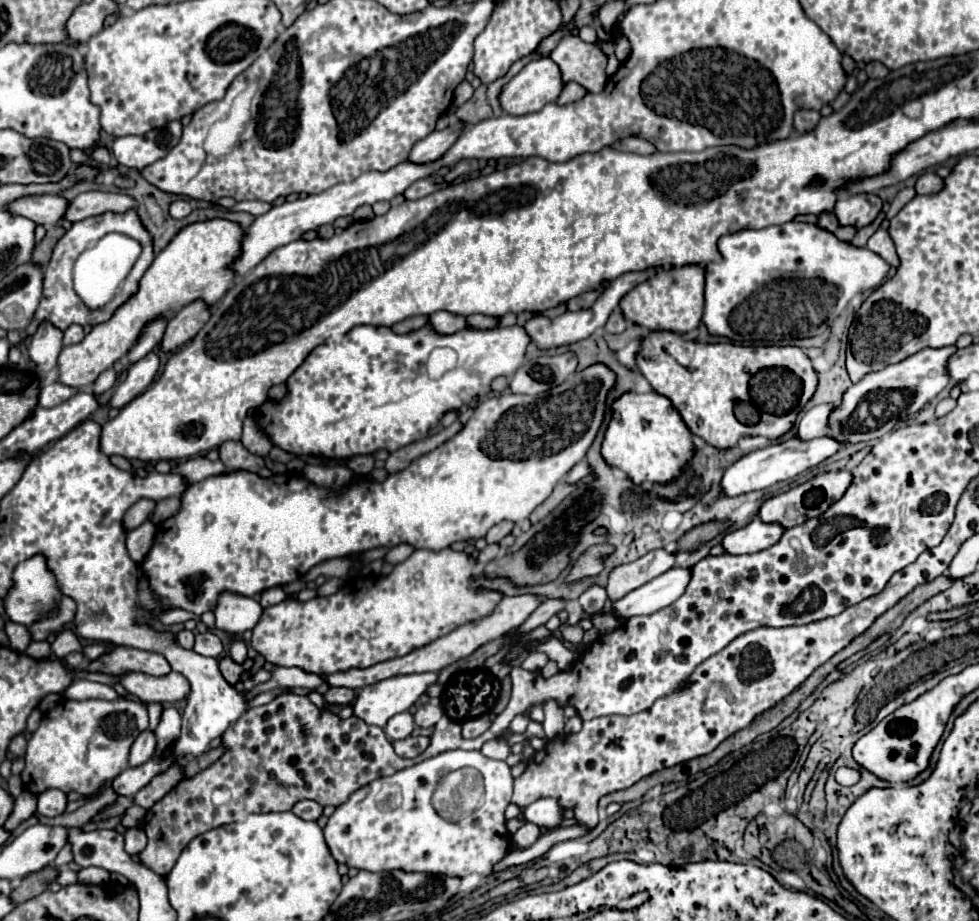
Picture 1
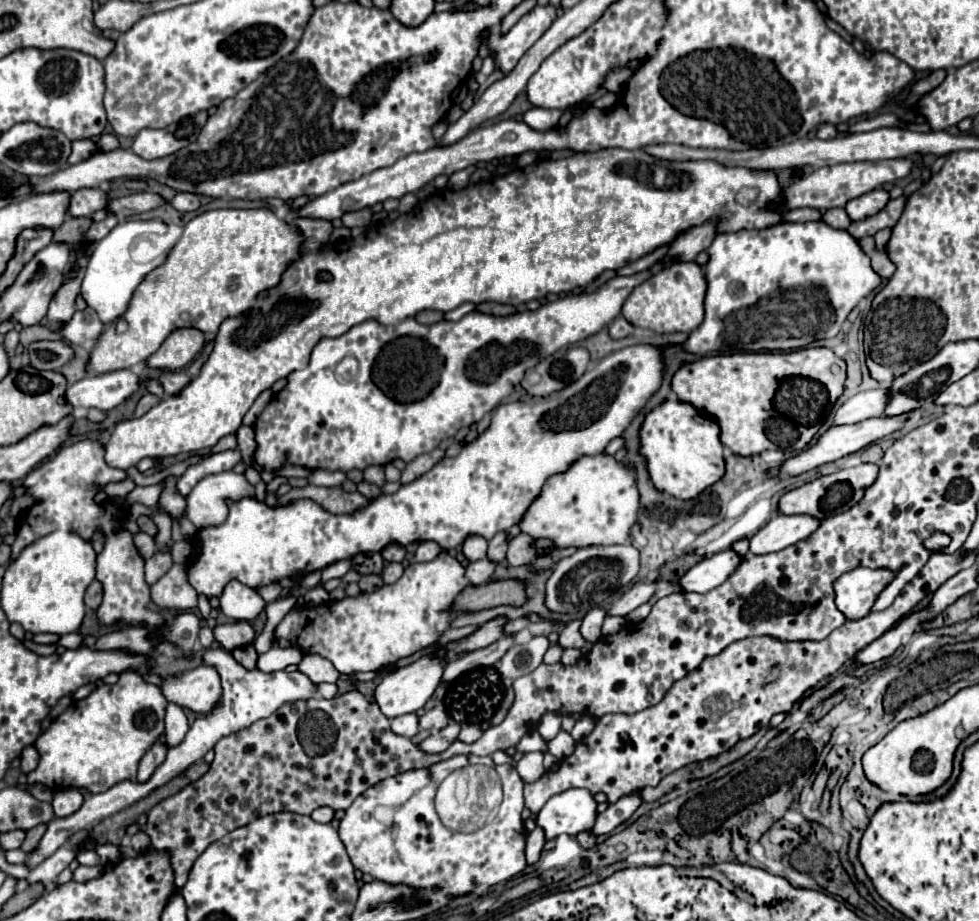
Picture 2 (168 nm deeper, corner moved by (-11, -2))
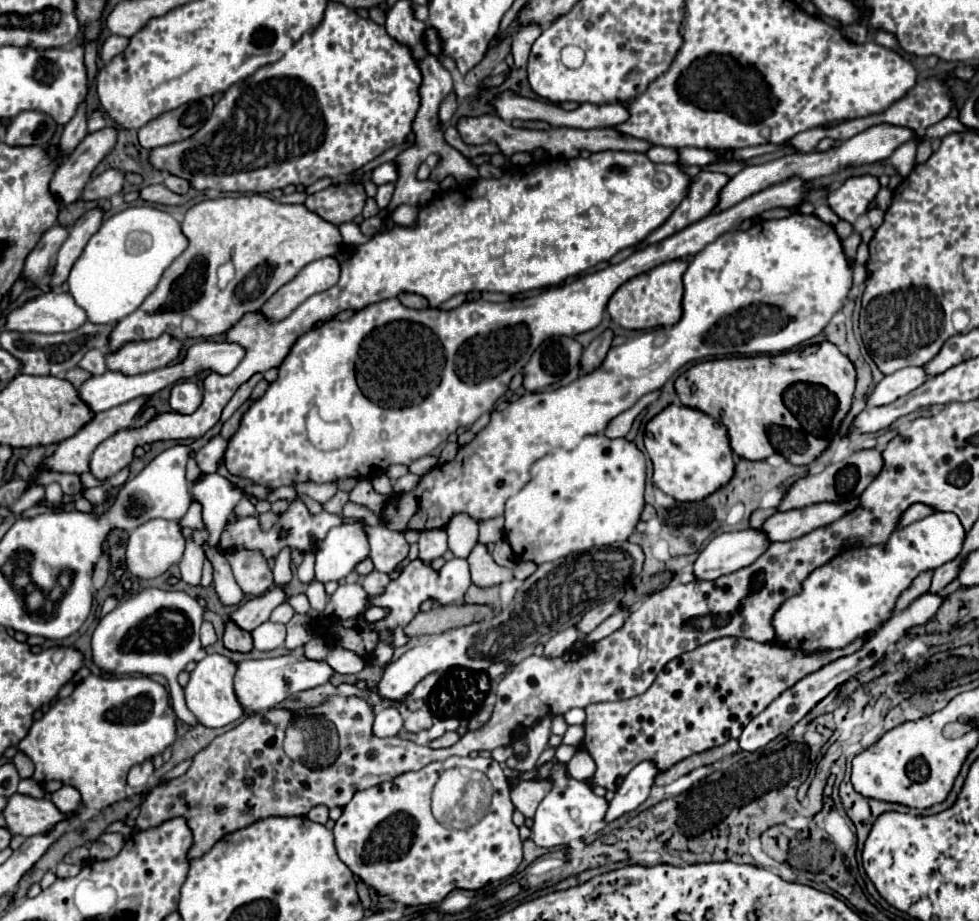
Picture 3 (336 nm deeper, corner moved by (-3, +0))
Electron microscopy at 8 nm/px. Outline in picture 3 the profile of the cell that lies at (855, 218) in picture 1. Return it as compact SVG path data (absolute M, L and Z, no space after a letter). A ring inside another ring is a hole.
M875 176L849 178L839 188L833 188L827 196L833 212L847 222L855 222L861 214L869 210L879 192L879 180Z

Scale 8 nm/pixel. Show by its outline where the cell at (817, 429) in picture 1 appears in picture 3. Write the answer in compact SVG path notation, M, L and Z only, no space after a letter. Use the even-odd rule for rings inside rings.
M903 368L897 370L895 374L885 376L875 388L873 392L867 394L865 402L867 406L883 406L883 404L891 404L897 398L909 394L911 390L915 390L917 386L921 386L927 380L923 368Z

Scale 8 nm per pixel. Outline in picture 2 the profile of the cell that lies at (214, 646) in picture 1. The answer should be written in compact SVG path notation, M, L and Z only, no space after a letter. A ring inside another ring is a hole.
M233 622L233 624L221 624L215 626L215 640L221 642L227 650L251 644L255 638L255 630L249 622Z

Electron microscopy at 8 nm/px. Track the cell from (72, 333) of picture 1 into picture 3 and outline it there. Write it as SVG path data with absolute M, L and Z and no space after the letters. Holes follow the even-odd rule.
M47 292L35 300L29 300L23 308L15 310L7 318L7 330L15 332L73 332L87 322L83 308L79 308L73 296L65 292Z

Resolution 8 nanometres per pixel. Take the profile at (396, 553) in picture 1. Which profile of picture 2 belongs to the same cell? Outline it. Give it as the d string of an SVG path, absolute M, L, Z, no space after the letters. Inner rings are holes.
M421 542L415 552L415 562L431 562L441 552L445 552L445 550L441 550L441 546L437 546L437 542Z

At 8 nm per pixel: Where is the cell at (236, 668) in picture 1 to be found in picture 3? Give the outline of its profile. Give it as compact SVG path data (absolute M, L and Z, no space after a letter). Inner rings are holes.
M229 624L225 626L225 636L223 636L223 642L225 642L225 648L227 650L233 650L233 652L249 652L253 648L253 638L249 632L237 628L235 624Z

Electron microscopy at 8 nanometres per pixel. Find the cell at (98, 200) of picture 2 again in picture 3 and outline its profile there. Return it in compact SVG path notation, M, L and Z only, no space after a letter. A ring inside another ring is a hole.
M105 170L97 178L91 178L81 194L81 200L101 200L119 194L123 188L123 174L119 170Z

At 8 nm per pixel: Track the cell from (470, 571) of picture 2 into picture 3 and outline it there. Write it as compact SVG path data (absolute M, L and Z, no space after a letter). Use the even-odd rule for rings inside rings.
M453 558L445 562L445 566L439 570L437 586L431 594L439 604L461 604L467 588L471 586L471 572L467 560Z

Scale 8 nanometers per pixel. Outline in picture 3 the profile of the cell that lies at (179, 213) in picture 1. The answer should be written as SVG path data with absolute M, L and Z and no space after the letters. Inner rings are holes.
M167 176L167 178L165 178L165 186L167 186L171 192L179 194L179 196L185 196L185 194L189 192L189 182L187 182L187 180L181 180L181 178L177 178L177 176Z

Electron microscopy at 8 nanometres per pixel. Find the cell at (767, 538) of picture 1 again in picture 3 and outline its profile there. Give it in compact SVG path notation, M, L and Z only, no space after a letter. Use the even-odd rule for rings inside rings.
M857 500L845 504L813 504L809 508L775 512L759 528L769 542L787 542L809 534L815 528L827 526L833 520L839 520L845 512L851 512L857 506Z

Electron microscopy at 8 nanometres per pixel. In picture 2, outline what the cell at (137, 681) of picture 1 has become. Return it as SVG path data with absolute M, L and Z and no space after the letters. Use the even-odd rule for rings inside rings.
M199 666L181 676L169 676L161 686L169 702L197 714L209 714L221 702L221 678L213 666Z

